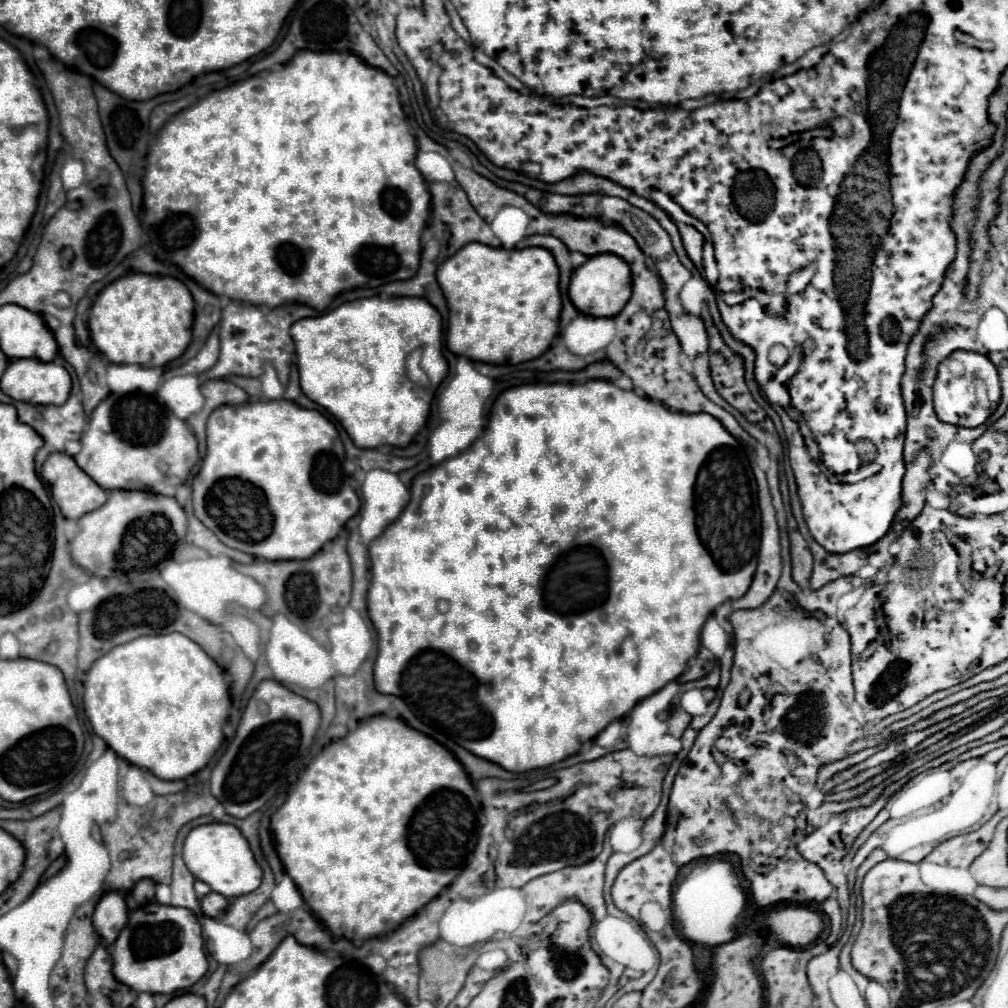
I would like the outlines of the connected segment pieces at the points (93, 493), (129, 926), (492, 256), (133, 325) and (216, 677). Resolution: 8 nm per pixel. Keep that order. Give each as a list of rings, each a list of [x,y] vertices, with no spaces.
[[[52,453],[46,463],[42,465],[42,479],[50,485],[50,493],[54,497],[54,501],[60,505],[62,515],[68,519],[80,519],[82,515],[102,507],[108,499],[108,491],[102,489],[94,479],[90,479],[74,461],[74,457],[70,457],[68,453]]]
[[[148,903],[130,913],[120,937],[108,947],[112,957],[112,973],[116,981],[136,993],[146,991],[152,995],[170,995],[192,987],[208,971],[202,945],[202,929],[190,909]]]
[[[464,245],[458,253],[454,253],[448,261],[444,261],[436,273],[438,283],[448,301],[450,317],[448,317],[448,335],[446,347],[464,355],[472,361],[484,363],[522,363],[540,357],[554,341],[560,329],[560,273],[554,255],[544,247],[524,247],[524,249],[504,249],[490,245]]]
[[[130,273],[104,287],[90,311],[90,337],[112,363],[140,363],[160,367],[180,357],[192,337],[194,299],[174,277]]]
[[[182,633],[140,635],[110,649],[86,673],[84,709],[92,729],[128,763],[148,769],[158,779],[176,781],[200,771],[224,743],[222,727],[228,719],[232,699],[224,669],[192,639]]]

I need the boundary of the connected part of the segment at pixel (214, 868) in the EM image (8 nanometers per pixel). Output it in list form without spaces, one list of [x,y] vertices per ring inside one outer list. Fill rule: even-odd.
[[[208,823],[192,829],[184,841],[182,857],[188,871],[196,879],[208,883],[212,891],[224,897],[240,897],[252,893],[262,883],[262,869],[254,859],[248,839],[240,833],[238,827],[230,823]]]

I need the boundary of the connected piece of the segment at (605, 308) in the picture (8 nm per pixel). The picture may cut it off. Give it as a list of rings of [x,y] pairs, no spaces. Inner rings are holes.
[[[598,253],[590,255],[584,265],[580,265],[568,287],[570,301],[580,313],[588,313],[594,317],[614,317],[616,313],[622,311],[622,307],[628,303],[632,295],[632,277],[630,277],[630,267],[628,263],[614,255],[614,253]]]

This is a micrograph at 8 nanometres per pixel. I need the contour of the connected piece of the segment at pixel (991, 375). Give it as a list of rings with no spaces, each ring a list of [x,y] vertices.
[[[955,351],[939,364],[933,393],[934,409],[940,421],[960,427],[978,427],[996,411],[1002,391],[998,371],[986,355]]]

